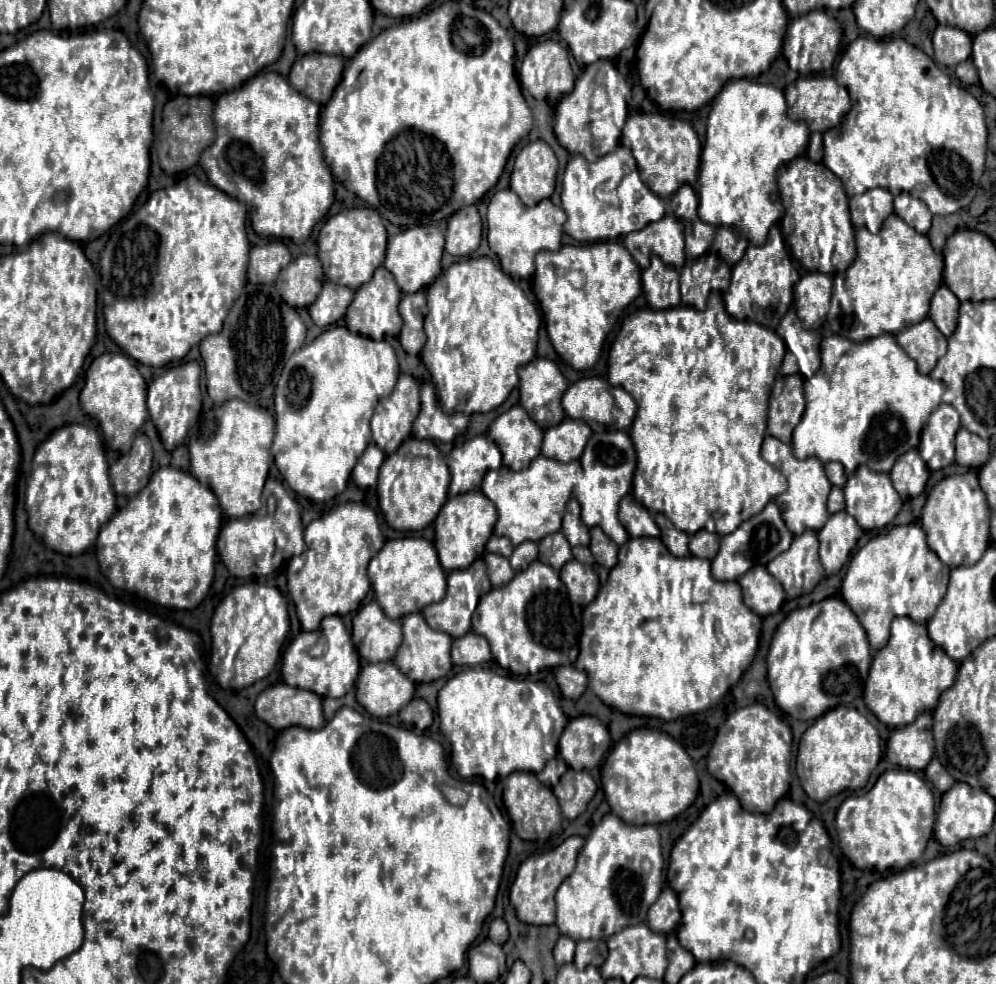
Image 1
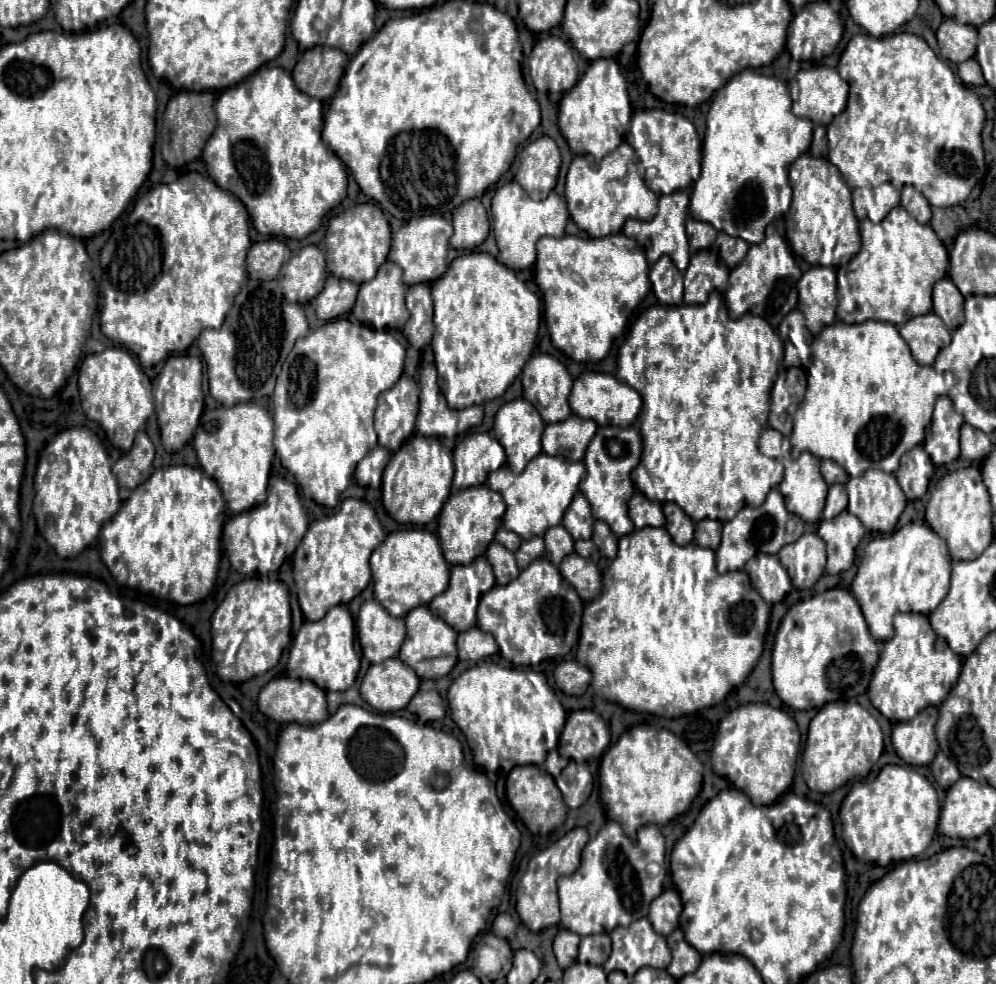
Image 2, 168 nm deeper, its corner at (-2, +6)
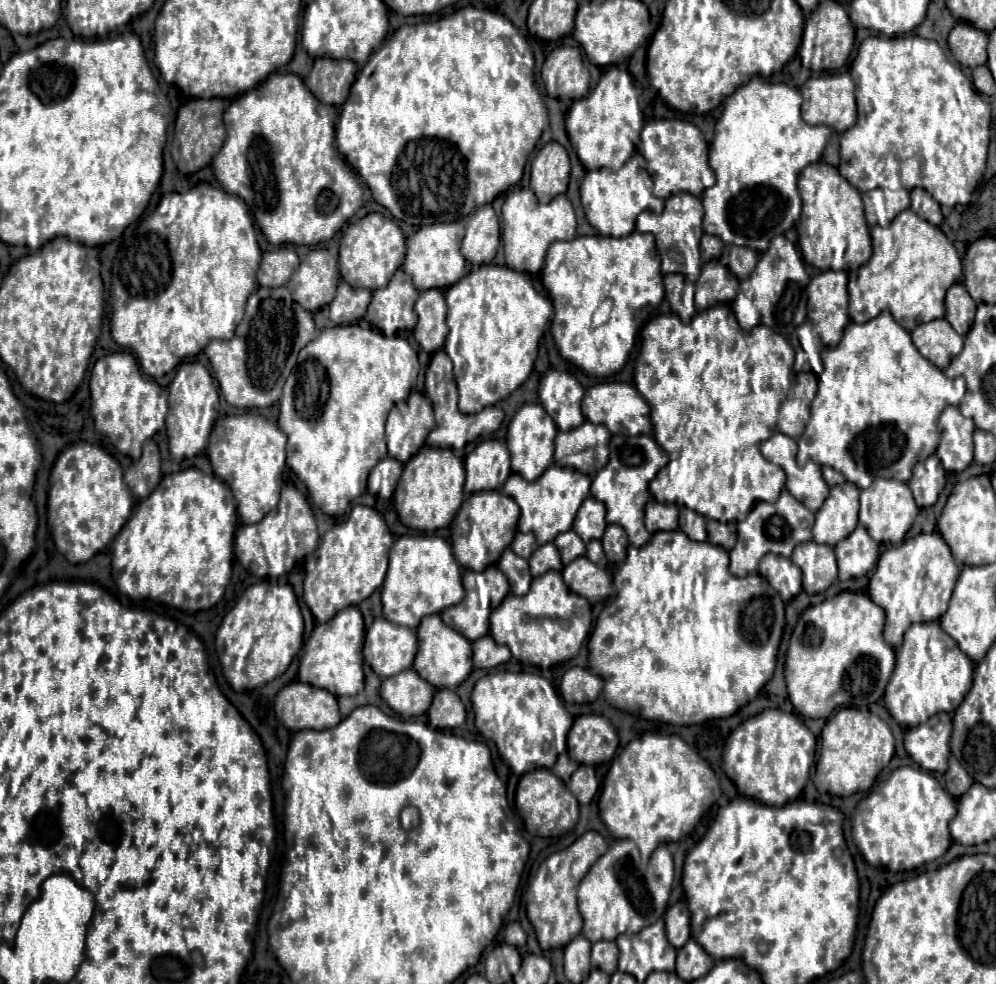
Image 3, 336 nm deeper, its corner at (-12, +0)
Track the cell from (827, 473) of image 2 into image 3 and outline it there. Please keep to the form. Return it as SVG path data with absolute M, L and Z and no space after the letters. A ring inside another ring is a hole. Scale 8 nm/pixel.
M822 467L822 477L824 477L824 481L826 481L830 487L832 487L832 485L838 485L840 481L846 481L844 475L842 475L840 471L832 469L832 467Z

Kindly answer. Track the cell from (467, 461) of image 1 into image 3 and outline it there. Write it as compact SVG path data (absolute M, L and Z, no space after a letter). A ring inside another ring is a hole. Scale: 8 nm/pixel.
M486 439L466 457L466 493L476 493L484 489L500 489L508 479L510 453L508 447L496 439Z

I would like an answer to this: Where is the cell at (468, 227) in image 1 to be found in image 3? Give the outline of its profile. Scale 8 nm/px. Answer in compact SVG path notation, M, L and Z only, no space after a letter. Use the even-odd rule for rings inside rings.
M484 205L468 215L462 253L472 265L490 263L500 245L500 221L492 205Z

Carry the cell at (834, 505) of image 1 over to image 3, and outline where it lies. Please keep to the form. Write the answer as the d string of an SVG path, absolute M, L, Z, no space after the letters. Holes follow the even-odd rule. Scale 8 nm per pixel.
M848 481L830 487L824 505L816 511L816 521L812 525L812 539L816 543L830 547L846 539L858 525L858 509L860 509L858 497L860 489Z

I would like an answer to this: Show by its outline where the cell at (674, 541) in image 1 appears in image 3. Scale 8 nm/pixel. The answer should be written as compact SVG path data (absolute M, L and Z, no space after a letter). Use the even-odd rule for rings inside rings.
M680 511L680 529L694 541L706 541L706 519L696 511Z

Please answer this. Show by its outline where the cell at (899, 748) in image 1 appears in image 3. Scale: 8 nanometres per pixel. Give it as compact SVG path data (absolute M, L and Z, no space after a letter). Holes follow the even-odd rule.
M936 713L926 723L907 730L904 747L922 769L946 773L950 757L950 733L950 715Z

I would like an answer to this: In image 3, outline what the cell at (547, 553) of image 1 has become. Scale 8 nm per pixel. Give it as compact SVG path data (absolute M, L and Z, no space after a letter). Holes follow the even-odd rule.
M564 531L560 533L556 539L554 539L558 551L560 551L560 557L562 557L562 563L568 565L570 561L574 561L576 557L582 557L586 553L586 545L584 541L574 533L574 531Z

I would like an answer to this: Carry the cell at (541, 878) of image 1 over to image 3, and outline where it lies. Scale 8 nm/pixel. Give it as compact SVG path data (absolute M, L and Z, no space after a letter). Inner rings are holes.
M588 831L582 837L578 837L568 849L550 855L540 865L534 881L526 891L526 911L536 931L538 943L544 951L568 945L568 941L582 931L584 921L576 905L576 887L588 873L588 869L598 861L598 857L606 853L606 849L608 849L606 839L596 831Z

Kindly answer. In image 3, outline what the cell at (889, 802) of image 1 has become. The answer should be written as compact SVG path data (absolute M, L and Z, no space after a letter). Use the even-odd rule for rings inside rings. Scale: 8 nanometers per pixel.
M898 767L891 773L880 774L868 797L858 803L852 817L852 839L872 867L910 871L948 851L952 843L948 823L956 815L956 799L924 769Z

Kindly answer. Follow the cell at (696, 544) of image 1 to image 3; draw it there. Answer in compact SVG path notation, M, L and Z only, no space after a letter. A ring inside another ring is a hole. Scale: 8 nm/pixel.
M714 519L706 521L706 531L708 531L708 541L714 545L724 547L726 551L732 549L732 545L736 543L736 527L734 523L720 523Z

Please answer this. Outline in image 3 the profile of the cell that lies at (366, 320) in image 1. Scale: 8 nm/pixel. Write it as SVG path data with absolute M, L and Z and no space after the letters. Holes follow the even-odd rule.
M398 269L386 287L374 291L366 319L388 337L404 329L414 329L418 321L414 311L416 299L418 291L412 279Z

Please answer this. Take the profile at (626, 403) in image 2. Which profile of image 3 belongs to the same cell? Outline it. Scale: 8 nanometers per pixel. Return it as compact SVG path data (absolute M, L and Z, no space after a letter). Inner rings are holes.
M612 381L612 383L598 383L598 385L590 387L582 401L582 413L588 421L606 425L610 429L610 433L614 433L614 435L616 433L644 435L644 433L652 431L648 403L644 401L644 397L640 397L640 393L636 393L636 387L628 385L628 383Z

